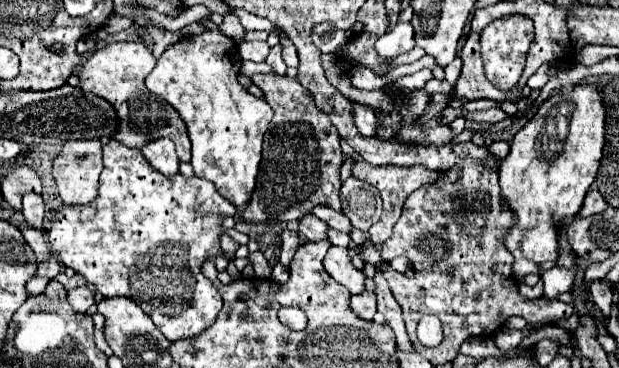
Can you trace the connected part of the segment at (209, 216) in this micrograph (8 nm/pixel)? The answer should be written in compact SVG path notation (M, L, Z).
M111 139L105 147L103 147L103 171L101 171L101 183L99 183L99 195L85 207L61 207L53 221L51 221L51 229L49 229L49 245L51 251L61 259L61 263L65 263L65 267L71 267L75 273L83 275L87 279L87 285L101 293L103 297L117 297L117 295L125 295L129 299L133 299L155 323L155 327L169 339L169 341L177 341L177 339L189 339L199 335L201 331L205 331L207 327L211 327L211 323L217 319L219 311L221 311L221 295L217 293L217 289L211 285L211 281L201 273L201 265L203 261L217 257L219 255L219 237L223 235L225 227L223 227L223 219L235 215L235 207L223 199L217 189L207 181L207 179L199 179L199 177L183 177L181 173L175 175L173 179L167 179L165 175L161 175L159 171L155 171L147 159L143 159L143 153L139 149L129 149L123 147L119 141Z

